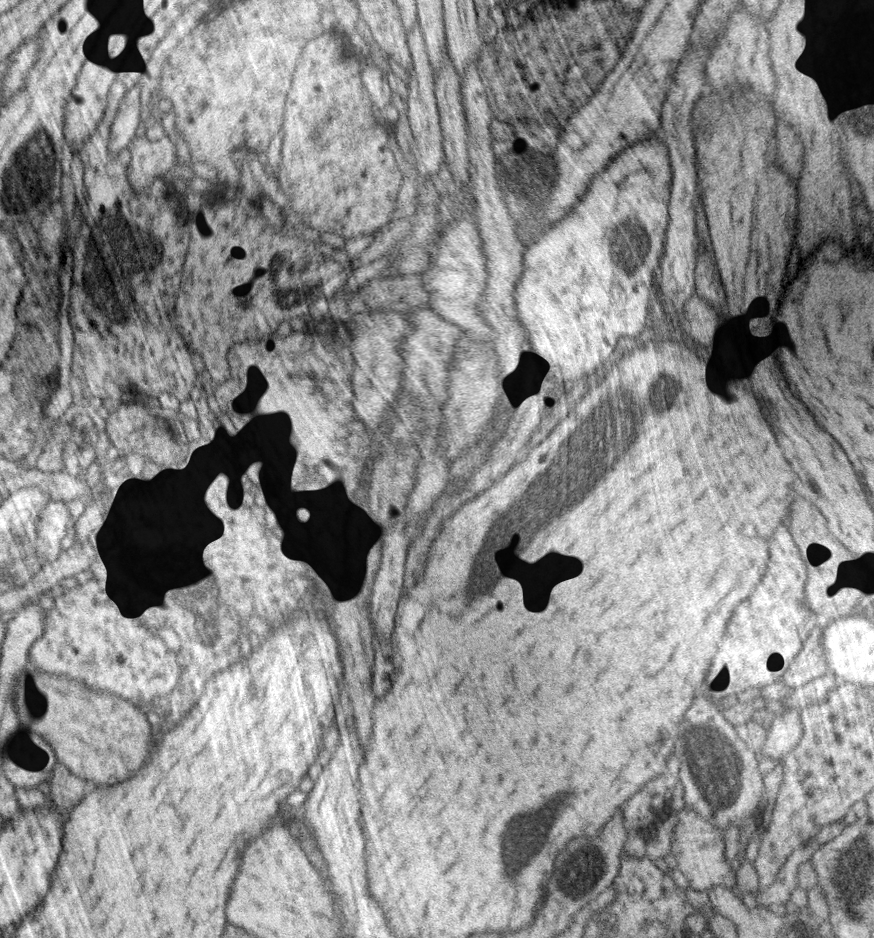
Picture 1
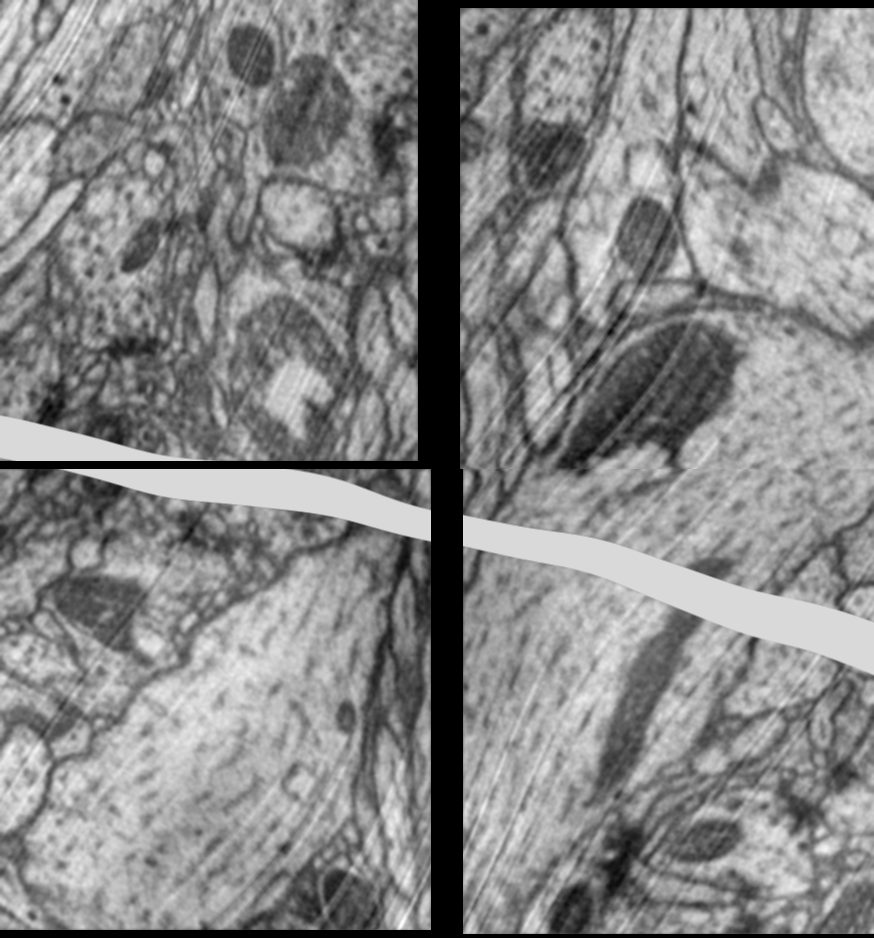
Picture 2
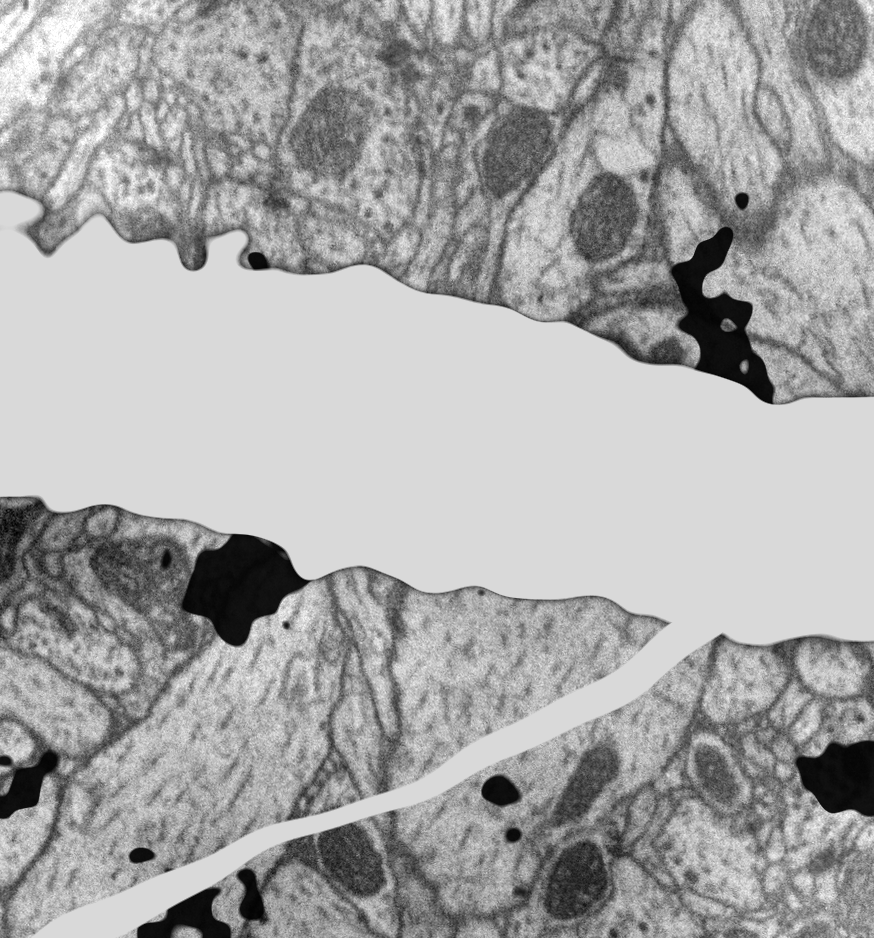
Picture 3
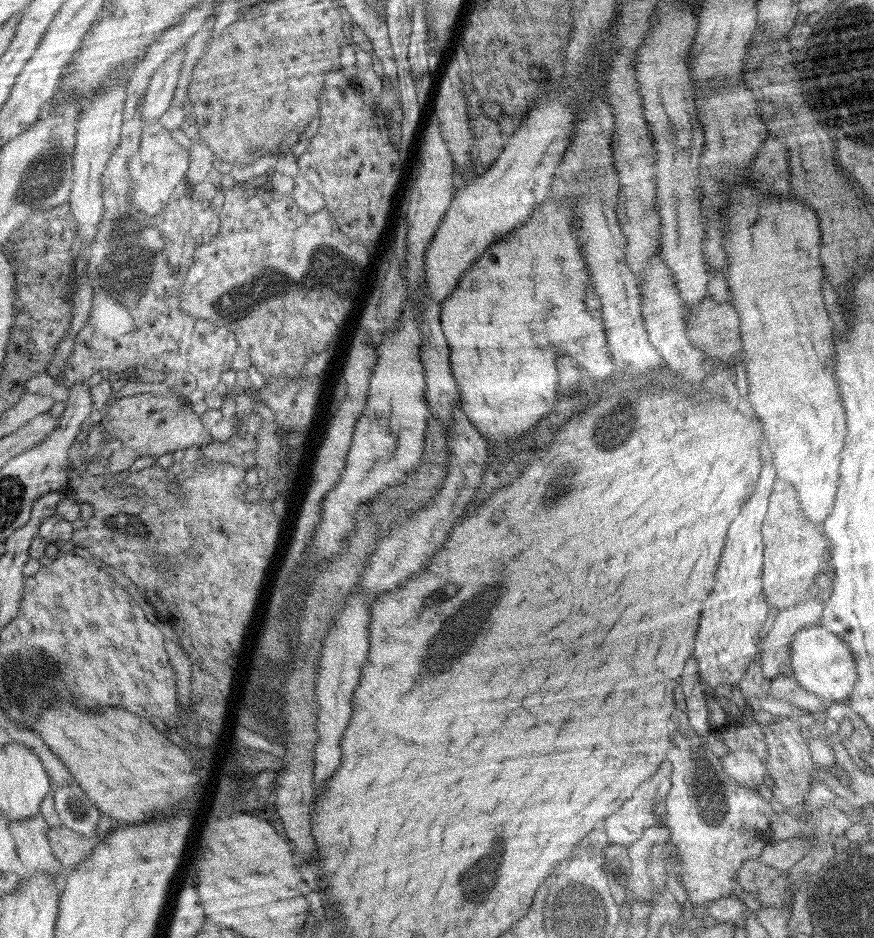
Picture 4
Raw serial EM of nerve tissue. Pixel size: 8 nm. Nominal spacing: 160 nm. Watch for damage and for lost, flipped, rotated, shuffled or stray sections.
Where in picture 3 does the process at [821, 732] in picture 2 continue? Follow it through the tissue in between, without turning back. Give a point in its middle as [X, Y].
[795, 696]

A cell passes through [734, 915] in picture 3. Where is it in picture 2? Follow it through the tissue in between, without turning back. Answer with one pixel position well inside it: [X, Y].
[661, 889]

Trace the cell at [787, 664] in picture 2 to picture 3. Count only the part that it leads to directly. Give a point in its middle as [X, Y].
[752, 664]

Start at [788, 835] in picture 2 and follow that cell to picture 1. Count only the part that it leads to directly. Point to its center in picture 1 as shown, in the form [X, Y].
[698, 851]

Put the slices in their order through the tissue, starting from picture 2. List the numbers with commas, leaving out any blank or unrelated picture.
2, 3, 1, 4

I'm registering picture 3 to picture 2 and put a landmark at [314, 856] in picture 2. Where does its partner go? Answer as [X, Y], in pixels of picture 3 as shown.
[307, 797]

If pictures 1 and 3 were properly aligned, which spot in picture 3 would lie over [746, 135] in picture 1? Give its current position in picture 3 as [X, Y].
[723, 106]

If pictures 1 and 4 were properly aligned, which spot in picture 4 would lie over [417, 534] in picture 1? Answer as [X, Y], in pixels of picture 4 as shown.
[400, 545]

